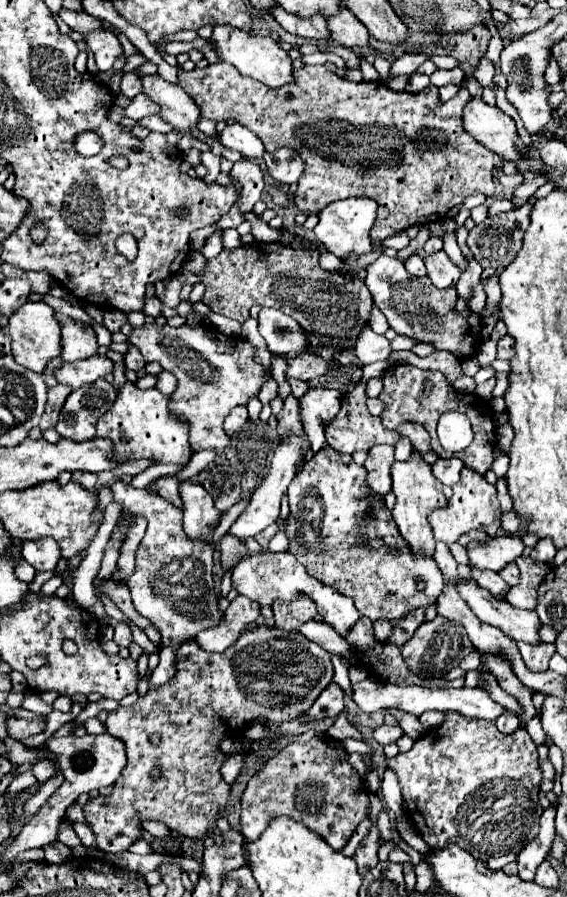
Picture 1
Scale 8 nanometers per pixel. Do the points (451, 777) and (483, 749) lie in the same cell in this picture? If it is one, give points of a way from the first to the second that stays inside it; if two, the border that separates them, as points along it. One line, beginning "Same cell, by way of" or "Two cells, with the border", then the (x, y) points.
Same cell, by way of (459, 763)

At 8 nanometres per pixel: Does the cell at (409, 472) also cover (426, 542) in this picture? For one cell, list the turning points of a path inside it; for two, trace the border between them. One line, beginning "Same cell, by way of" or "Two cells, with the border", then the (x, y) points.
Same cell, by way of (420, 532)

